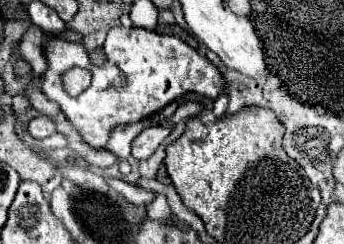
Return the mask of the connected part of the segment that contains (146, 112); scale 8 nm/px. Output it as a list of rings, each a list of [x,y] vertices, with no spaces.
[[[112,27],[108,31],[104,43],[108,61],[118,65],[126,73],[124,89],[96,89],[88,87],[78,97],[70,97],[62,89],[62,73],[70,67],[86,67],[90,69],[90,59],[82,43],[66,41],[66,39],[50,39],[46,45],[46,71],[42,73],[42,93],[60,105],[66,119],[80,133],[84,143],[94,149],[106,147],[112,129],[128,123],[136,123],[140,119],[148,119],[150,115],[162,111],[168,103],[180,99],[186,93],[200,93],[216,99],[224,91],[224,79],[218,69],[190,45],[174,35],[162,35],[148,29],[138,27]]]

